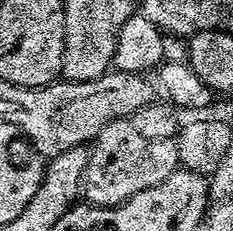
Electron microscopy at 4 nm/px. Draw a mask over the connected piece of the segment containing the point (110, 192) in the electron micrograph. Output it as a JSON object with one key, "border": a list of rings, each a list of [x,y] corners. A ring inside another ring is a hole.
{"border":[[[131,120],[112,122],[103,128],[96,142],[92,143],[83,198],[93,208],[122,206],[139,192],[147,192],[147,188],[163,184],[163,180],[180,169],[181,157],[174,139],[147,140],[147,136],[143,136],[143,132],[139,132]]]}

